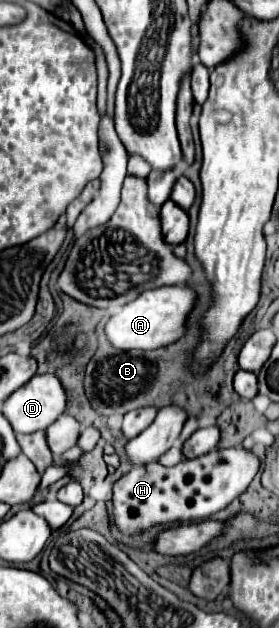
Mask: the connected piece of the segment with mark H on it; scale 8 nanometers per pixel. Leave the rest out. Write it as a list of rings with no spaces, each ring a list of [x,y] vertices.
[[[244,447],[212,449],[210,453],[186,459],[174,467],[148,463],[134,467],[114,483],[112,521],[124,533],[134,533],[160,523],[204,519],[246,491],[260,469],[260,459]]]

